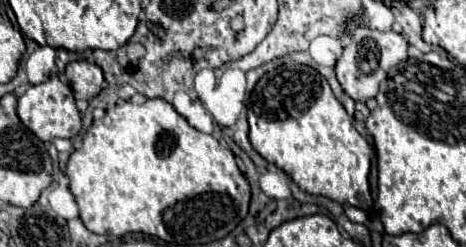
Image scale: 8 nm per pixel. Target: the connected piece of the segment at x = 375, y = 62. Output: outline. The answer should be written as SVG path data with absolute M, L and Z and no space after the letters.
M353 28L351 44L343 48L343 56L337 60L337 80L343 90L359 102L377 96L379 84L387 78L387 72L407 58L407 40L397 32L377 32L369 28Z

